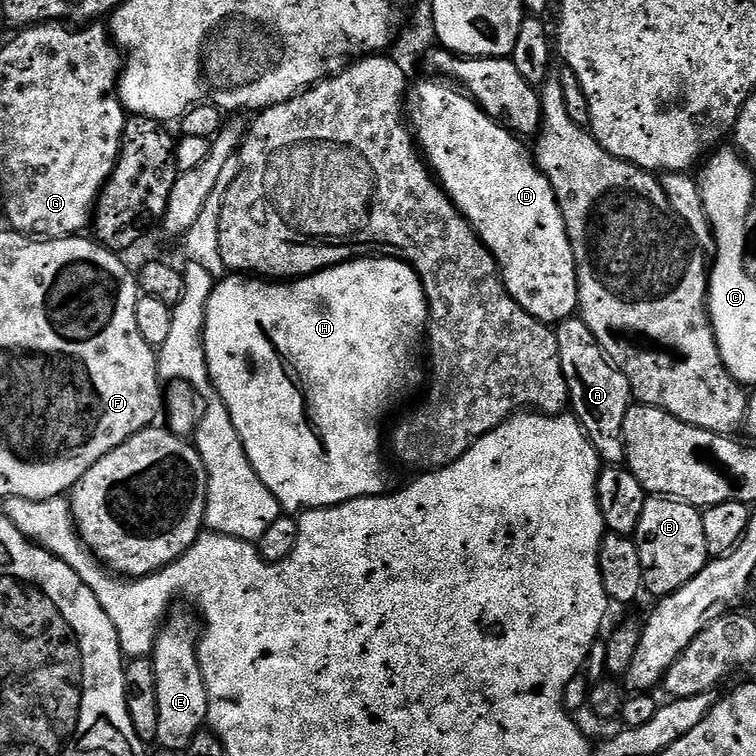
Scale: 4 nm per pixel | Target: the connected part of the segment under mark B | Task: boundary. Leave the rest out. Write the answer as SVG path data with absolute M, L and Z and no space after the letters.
M649 495L646 506L642 506L642 518L638 522L634 539L638 546L638 558L642 558L644 592L652 595L652 598L668 596L672 592L677 592L682 586L686 586L686 582L690 582L690 578L698 575L708 565L710 559L706 546L706 533L702 530L701 509L667 496Z

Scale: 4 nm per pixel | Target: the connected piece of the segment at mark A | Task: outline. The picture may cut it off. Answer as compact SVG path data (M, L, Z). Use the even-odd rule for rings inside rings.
M562 320L555 325L554 331L558 342L558 358L568 387L571 411L583 426L590 446L594 446L601 461L608 466L623 465L626 460L624 423L626 414L634 407L634 397L626 374L619 372L615 364L609 360L598 338L590 334L590 326L586 326L584 320Z

